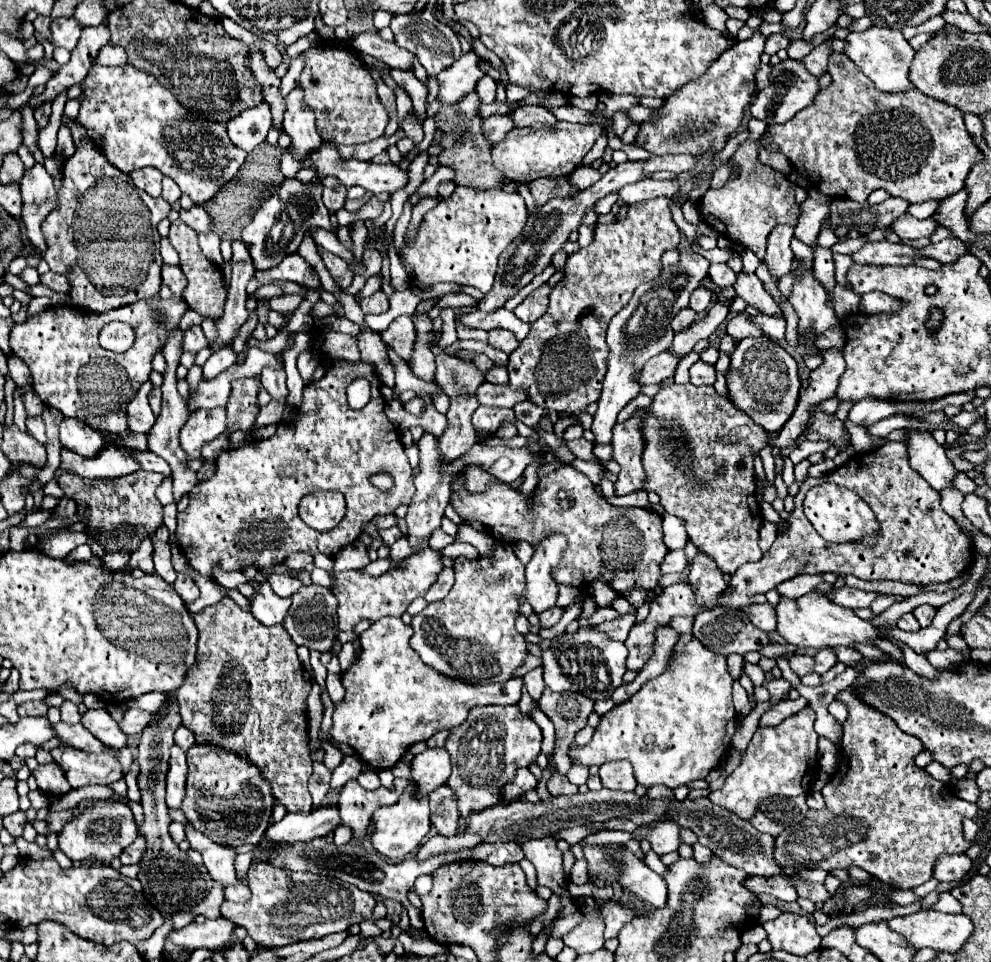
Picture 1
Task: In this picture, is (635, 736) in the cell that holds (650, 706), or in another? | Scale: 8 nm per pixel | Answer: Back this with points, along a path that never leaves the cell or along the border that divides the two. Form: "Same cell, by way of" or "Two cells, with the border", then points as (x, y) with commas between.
Same cell, by way of (643, 722)

